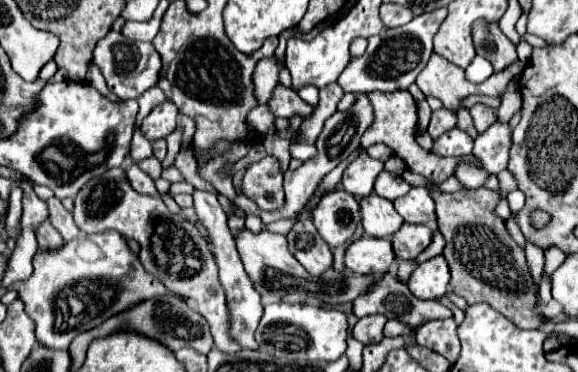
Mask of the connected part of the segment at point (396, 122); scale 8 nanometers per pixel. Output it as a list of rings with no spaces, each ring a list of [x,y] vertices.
[[[373,91],[369,93],[369,99],[373,103],[375,109],[375,121],[373,125],[365,131],[365,135],[361,137],[361,147],[369,147],[373,143],[385,143],[397,157],[401,157],[407,165],[409,171],[419,173],[427,179],[431,179],[433,183],[441,183],[447,177],[453,175],[455,167],[459,161],[457,157],[437,157],[435,153],[429,153],[425,149],[419,147],[419,143],[415,141],[415,131],[417,131],[417,103],[411,97],[409,91],[393,91],[393,93],[381,93],[381,91]]]

